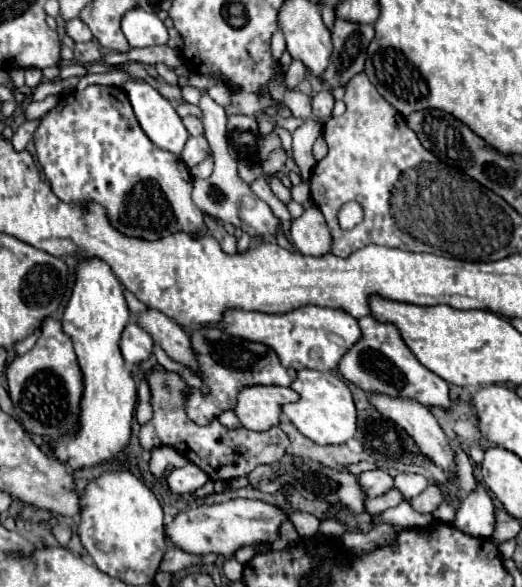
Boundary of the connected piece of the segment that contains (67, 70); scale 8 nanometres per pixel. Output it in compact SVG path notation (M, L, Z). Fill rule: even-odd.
M64 65L64 67L60 69L60 79L62 79L62 81L66 81L66 79L70 79L70 77L74 77L74 75L84 77L84 75L86 75L86 69L84 69L82 65Z

